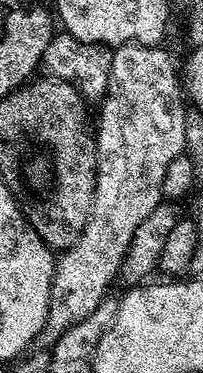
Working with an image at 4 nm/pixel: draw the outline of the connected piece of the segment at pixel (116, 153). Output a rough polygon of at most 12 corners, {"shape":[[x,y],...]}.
{"shape":[[161,46],[112,51],[87,224],[56,259],[38,347],[110,293],[186,153]]}

